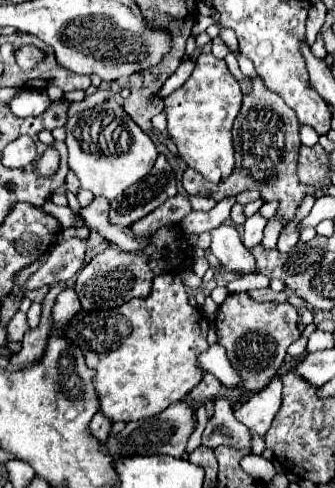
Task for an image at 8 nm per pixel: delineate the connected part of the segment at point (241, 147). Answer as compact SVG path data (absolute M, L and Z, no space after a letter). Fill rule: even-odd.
M261 76L249 78L249 82L251 88L243 96L241 112L237 114L233 124L233 148L237 162L231 178L227 178L227 182L213 184L187 166L183 174L183 188L191 196L205 196L217 202L227 196L237 196L243 190L257 190L263 202L279 202L277 214L283 218L283 222L289 222L291 218L295 218L303 198L309 194L315 195L317 191L313 186L301 184L297 176L301 148L299 120L295 112L291 112L291 108L283 102L283 98L267 88Z

